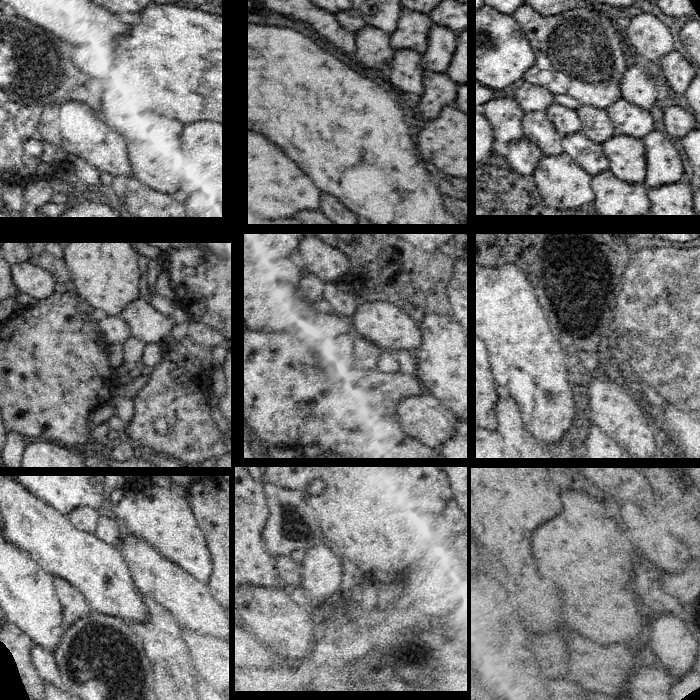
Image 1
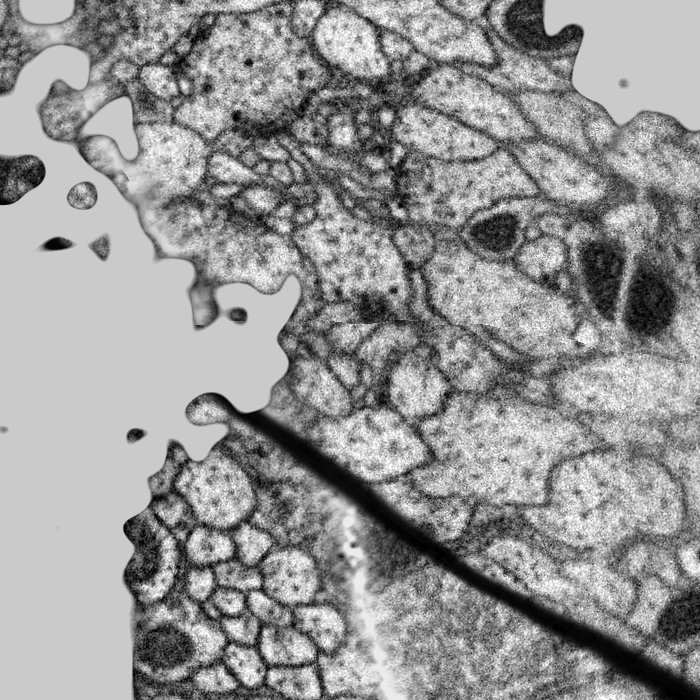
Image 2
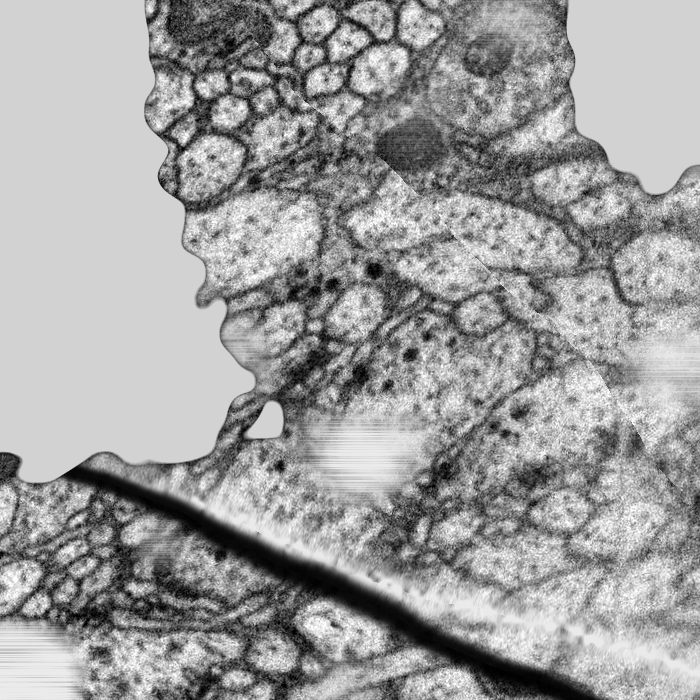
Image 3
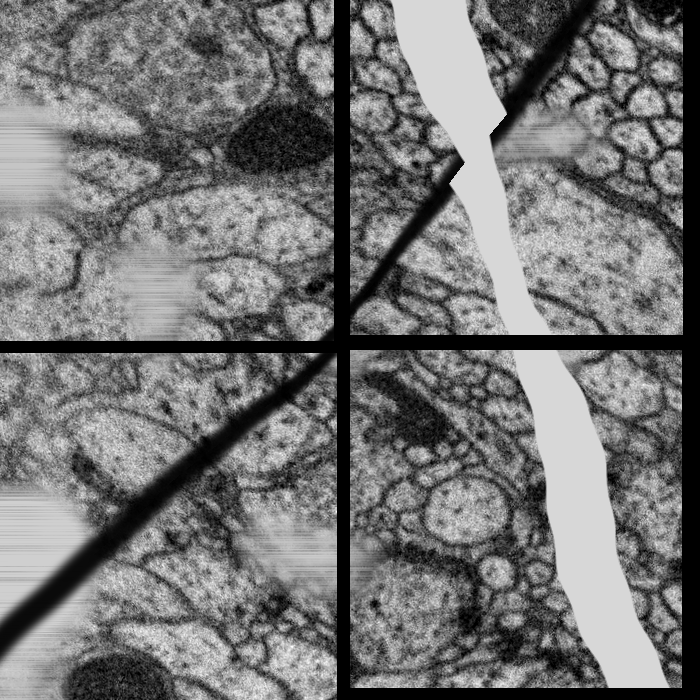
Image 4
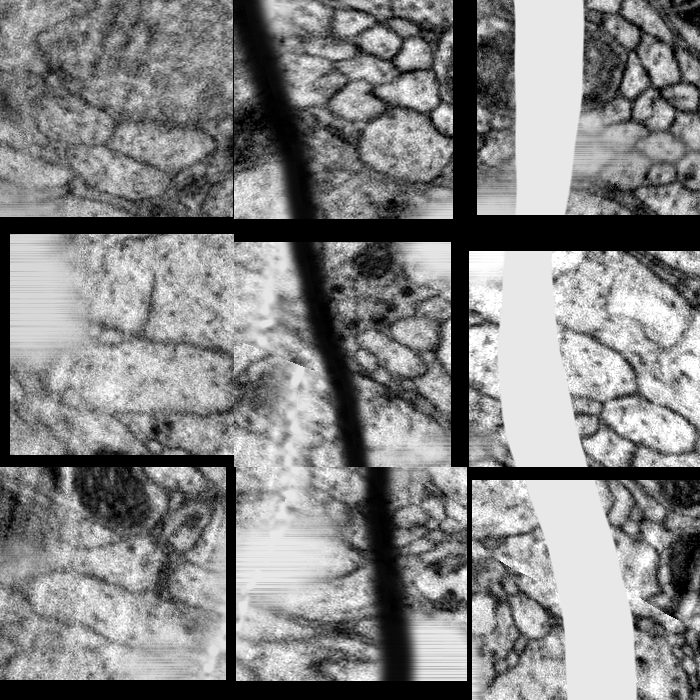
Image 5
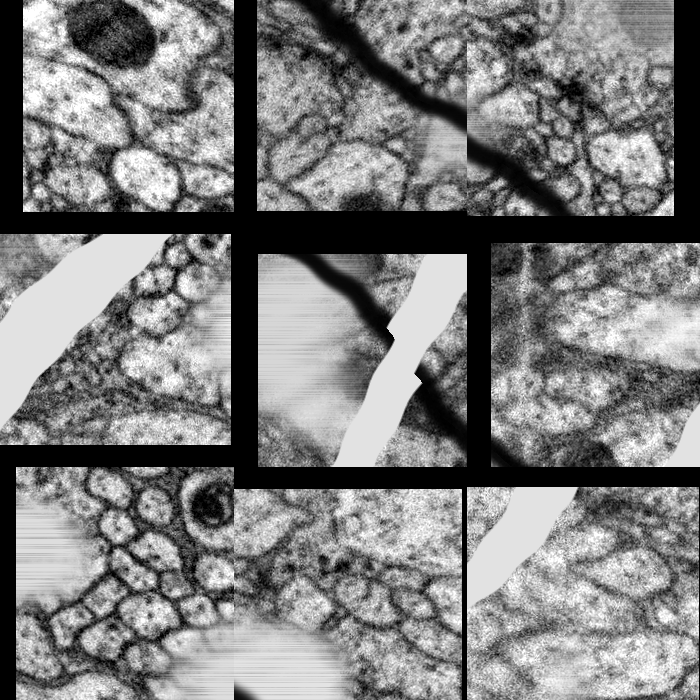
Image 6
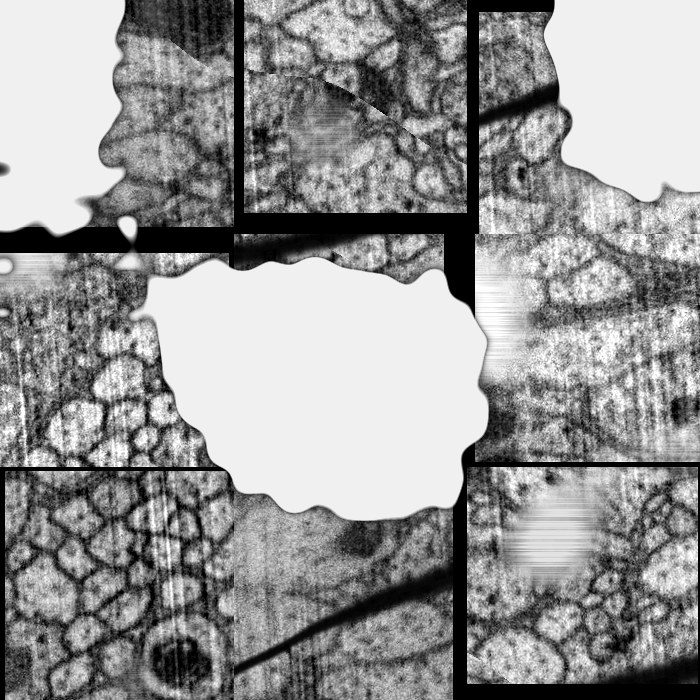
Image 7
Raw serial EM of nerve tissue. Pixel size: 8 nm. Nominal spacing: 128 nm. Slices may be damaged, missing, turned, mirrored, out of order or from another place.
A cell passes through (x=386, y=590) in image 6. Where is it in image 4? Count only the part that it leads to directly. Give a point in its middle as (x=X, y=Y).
(x=379, y=315)

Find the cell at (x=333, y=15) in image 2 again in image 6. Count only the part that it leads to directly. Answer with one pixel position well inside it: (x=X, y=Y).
(x=357, y=190)

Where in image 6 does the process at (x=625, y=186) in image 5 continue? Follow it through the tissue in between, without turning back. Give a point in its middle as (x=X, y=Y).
(x=145, y=657)

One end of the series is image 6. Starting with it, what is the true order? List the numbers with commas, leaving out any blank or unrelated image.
6, 7, 3, 4, 1, 2, 5

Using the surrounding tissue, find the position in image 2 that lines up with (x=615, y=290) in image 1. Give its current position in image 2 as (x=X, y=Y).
(x=391, y=584)

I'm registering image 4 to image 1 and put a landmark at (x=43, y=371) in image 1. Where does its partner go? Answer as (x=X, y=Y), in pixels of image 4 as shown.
(x=412, y=615)

